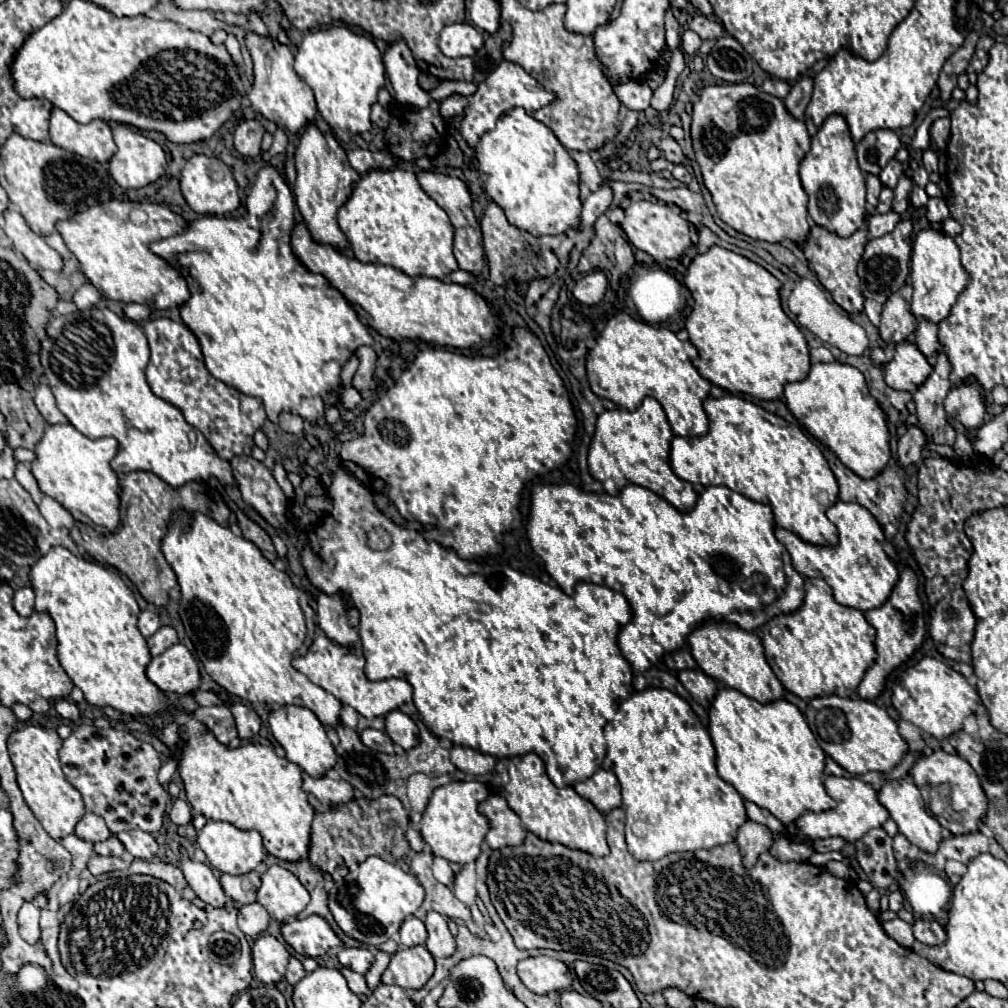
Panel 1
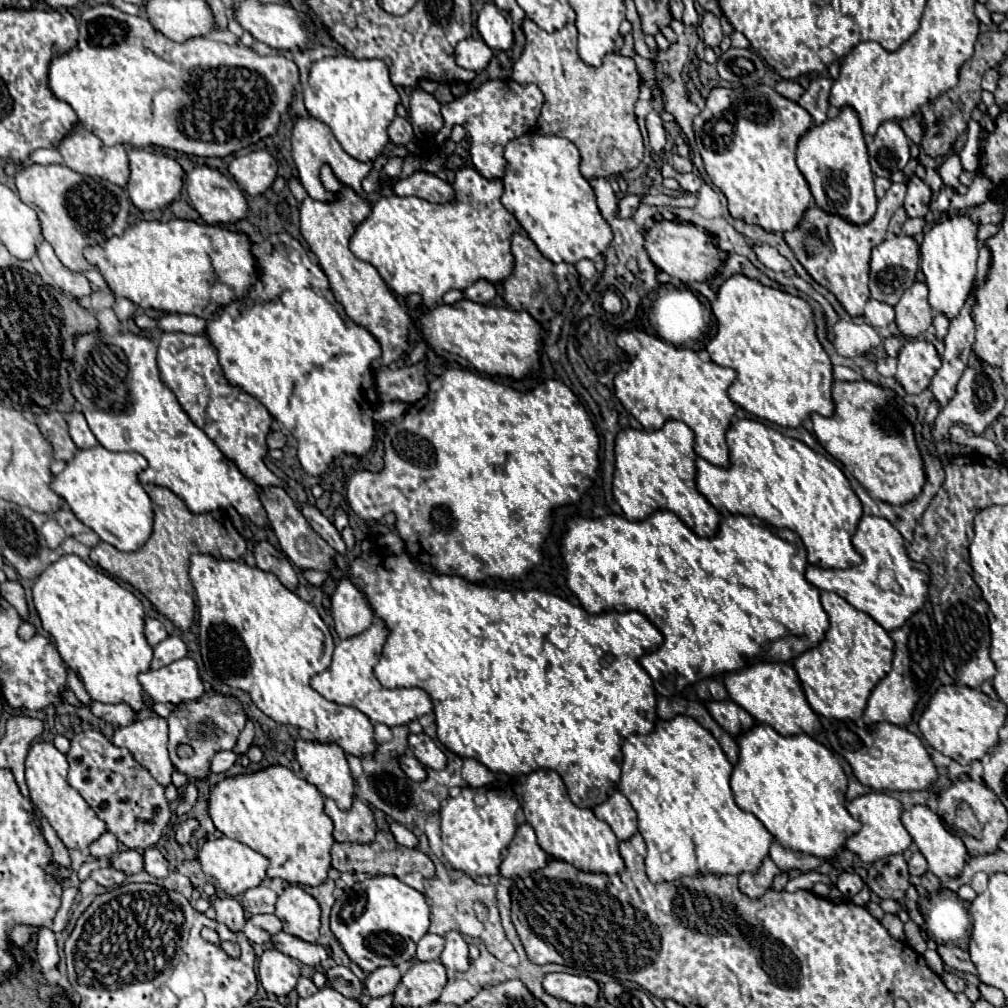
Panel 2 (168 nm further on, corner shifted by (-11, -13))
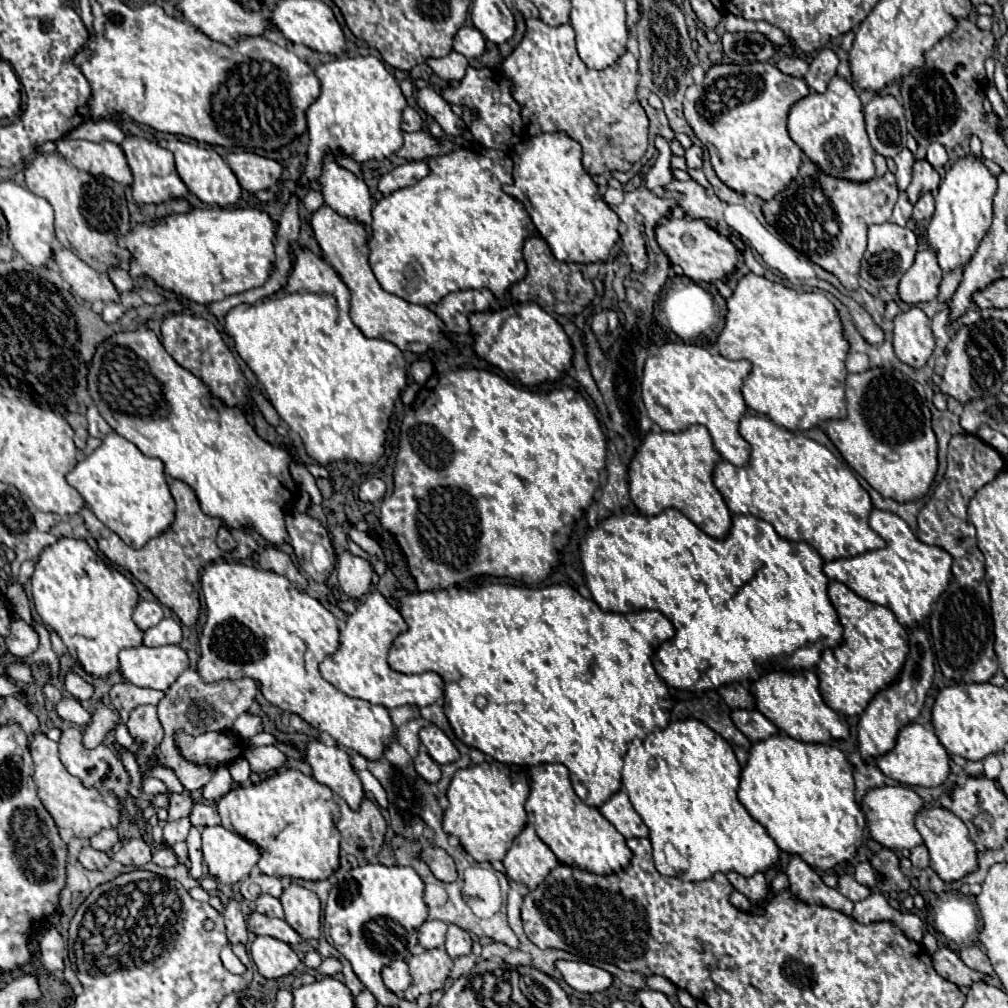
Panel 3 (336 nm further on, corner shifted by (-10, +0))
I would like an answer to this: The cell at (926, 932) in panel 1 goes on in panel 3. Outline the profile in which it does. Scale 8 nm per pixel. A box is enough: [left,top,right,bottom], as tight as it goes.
[958,946,994,976]

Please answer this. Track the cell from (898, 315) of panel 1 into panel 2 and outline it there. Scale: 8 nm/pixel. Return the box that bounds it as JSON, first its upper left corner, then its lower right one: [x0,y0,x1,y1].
[895,281,933,337]

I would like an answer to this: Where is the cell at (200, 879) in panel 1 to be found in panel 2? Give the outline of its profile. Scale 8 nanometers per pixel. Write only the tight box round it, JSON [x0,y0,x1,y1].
[213,897,245,933]

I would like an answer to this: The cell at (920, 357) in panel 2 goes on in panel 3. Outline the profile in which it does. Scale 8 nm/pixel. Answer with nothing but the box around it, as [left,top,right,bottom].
[894,306,934,368]

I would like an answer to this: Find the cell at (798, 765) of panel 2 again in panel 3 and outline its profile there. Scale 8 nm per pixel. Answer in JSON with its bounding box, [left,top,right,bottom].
[738,734,866,870]

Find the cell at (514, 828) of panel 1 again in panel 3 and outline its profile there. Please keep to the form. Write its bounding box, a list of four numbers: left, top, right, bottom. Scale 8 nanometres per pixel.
[502,824,560,890]

